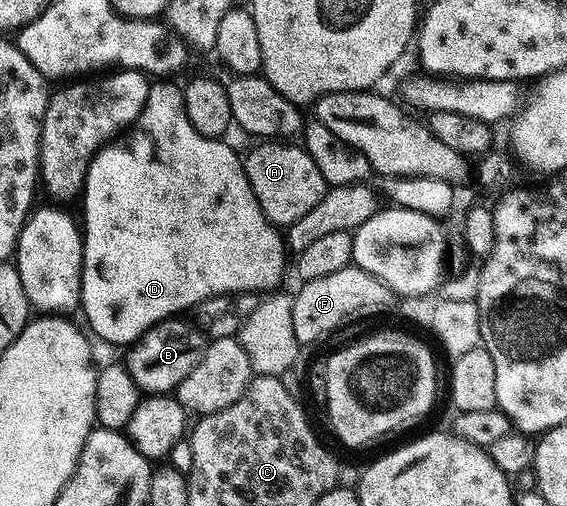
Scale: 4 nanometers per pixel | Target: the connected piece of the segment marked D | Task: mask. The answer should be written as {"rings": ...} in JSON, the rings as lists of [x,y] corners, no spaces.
{"rings":[[[156,81],[151,84],[148,92],[148,100],[146,105],[142,109],[142,113],[132,124],[130,130],[127,132],[128,140],[125,143],[116,143],[117,141],[109,142],[107,145],[100,147],[100,149],[93,155],[92,160],[88,162],[88,172],[84,178],[84,189],[82,192],[82,200],[84,199],[84,223],[82,219],[82,238],[84,240],[84,269],[80,273],[80,301],[82,304],[82,312],[88,318],[88,323],[92,326],[91,334],[95,337],[105,339],[108,342],[117,343],[119,345],[131,345],[140,338],[141,335],[145,335],[152,327],[157,323],[162,323],[171,320],[173,317],[179,316],[184,313],[187,307],[192,307],[195,303],[200,303],[203,299],[208,299],[211,295],[232,295],[237,293],[258,293],[262,287],[272,287],[270,289],[279,288],[281,285],[280,278],[284,275],[284,243],[282,235],[279,230],[273,224],[268,222],[266,216],[262,213],[262,209],[258,205],[258,201],[254,197],[254,193],[250,189],[250,181],[244,176],[244,168],[242,166],[241,156],[236,156],[236,151],[230,144],[224,143],[223,138],[211,139],[205,135],[200,135],[194,129],[194,125],[190,125],[190,121],[184,116],[184,99],[182,91],[179,86],[175,87],[172,81]]]}

